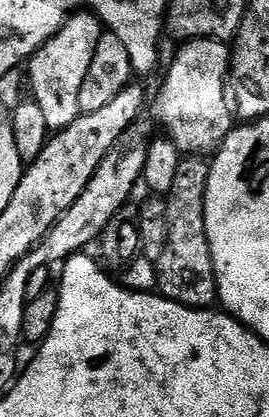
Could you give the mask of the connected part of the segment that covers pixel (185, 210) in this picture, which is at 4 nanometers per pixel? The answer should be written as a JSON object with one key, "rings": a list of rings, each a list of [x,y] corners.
{"rings":[[[188,154],[181,159],[174,174],[174,186],[166,193],[166,250],[162,250],[162,258],[155,261],[159,295],[197,310],[211,309],[218,300],[214,262],[206,234],[206,186],[210,182],[211,169],[212,165],[205,157]]]}

